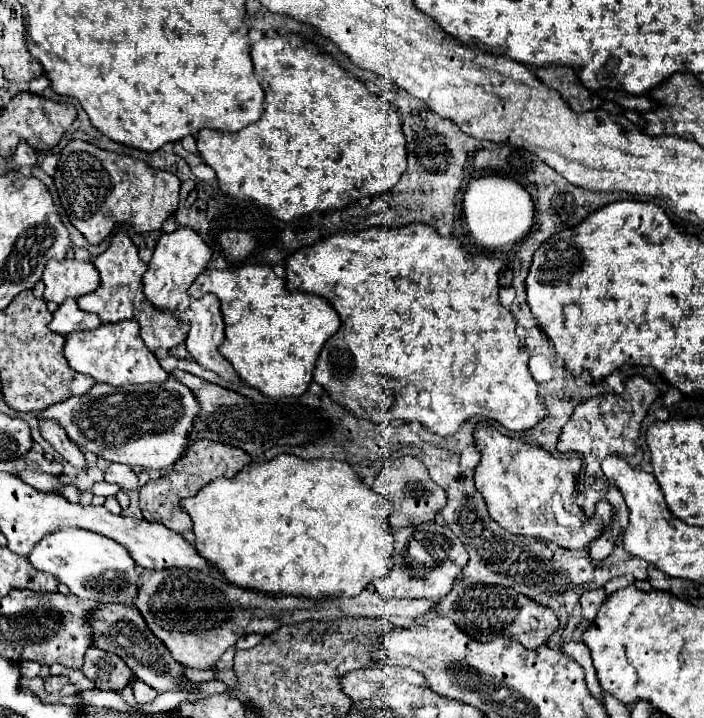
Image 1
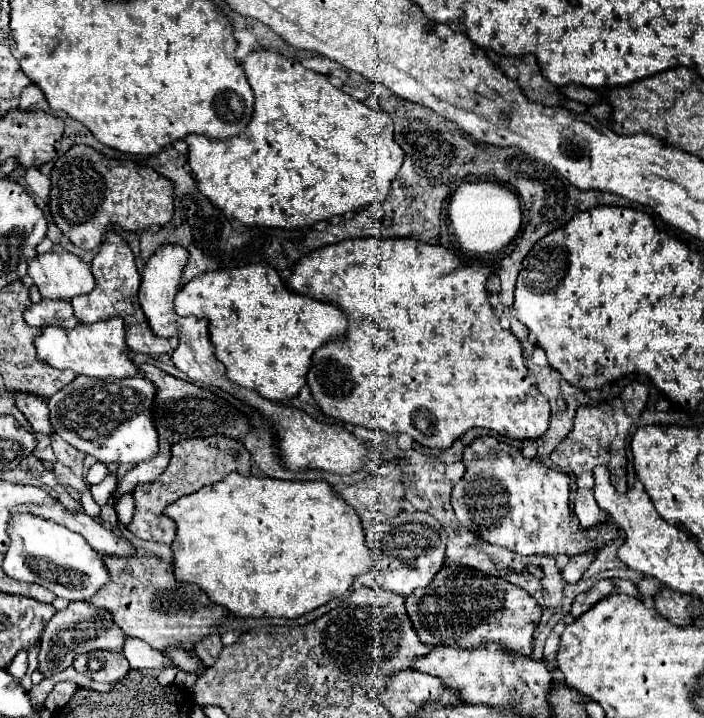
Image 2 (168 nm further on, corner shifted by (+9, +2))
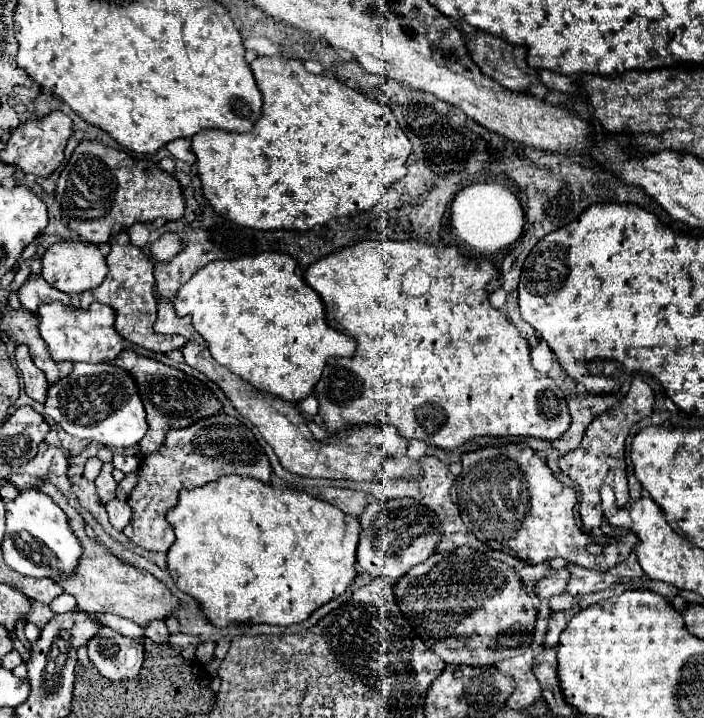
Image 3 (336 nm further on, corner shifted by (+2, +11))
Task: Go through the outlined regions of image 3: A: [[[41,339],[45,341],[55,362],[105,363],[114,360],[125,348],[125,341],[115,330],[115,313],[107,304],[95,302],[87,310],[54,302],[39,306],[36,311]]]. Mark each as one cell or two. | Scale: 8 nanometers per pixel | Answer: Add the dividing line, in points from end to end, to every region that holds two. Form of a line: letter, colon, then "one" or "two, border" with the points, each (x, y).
A: one

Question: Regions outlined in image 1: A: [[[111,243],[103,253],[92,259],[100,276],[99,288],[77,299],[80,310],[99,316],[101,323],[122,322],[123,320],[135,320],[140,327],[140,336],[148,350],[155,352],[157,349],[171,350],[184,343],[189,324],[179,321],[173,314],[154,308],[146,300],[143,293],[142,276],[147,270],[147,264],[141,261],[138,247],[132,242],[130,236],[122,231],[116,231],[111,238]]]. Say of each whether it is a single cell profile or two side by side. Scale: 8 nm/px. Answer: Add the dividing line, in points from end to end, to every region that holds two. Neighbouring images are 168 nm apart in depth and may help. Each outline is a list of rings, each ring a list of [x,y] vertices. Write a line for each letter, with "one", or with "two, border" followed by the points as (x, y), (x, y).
A: one

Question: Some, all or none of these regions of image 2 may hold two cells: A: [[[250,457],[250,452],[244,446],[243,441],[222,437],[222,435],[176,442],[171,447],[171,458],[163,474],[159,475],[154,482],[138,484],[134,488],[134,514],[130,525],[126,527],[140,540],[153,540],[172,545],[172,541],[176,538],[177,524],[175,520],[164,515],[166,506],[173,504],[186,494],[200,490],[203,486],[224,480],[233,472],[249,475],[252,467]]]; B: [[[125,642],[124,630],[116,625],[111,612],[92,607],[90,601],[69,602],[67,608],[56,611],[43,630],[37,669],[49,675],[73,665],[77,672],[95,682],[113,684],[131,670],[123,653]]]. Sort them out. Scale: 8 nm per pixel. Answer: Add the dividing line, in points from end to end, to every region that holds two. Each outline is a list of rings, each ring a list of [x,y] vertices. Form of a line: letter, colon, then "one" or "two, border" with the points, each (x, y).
A: one
B: two, border (122, 652), (109, 651), (103, 648), (91, 649), (79, 653), (72, 660), (73, 664)

